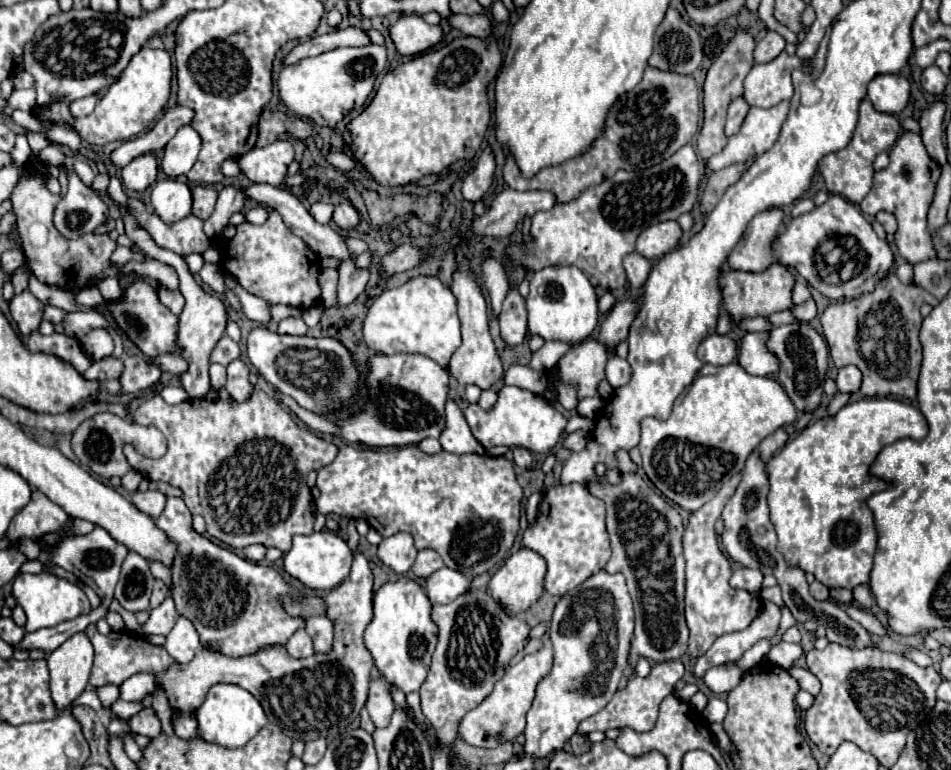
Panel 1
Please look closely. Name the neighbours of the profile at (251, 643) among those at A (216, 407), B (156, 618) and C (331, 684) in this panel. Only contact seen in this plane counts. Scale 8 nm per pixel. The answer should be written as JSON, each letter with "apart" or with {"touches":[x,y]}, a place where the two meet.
{"A":{"touches":[187,507]},"B":{"touches":[174,604]},"C":{"touches":[243,655]}}

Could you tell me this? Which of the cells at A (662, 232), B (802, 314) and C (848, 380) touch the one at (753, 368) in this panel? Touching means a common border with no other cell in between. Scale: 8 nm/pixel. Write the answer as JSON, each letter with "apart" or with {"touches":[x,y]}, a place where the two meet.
{"A":"apart","B":"apart","C":"apart"}

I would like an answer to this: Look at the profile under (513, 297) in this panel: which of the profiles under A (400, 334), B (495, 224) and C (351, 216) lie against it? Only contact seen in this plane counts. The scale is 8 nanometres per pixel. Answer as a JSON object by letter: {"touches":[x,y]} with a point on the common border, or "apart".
{"A":"apart","B":"apart","C":"apart"}

